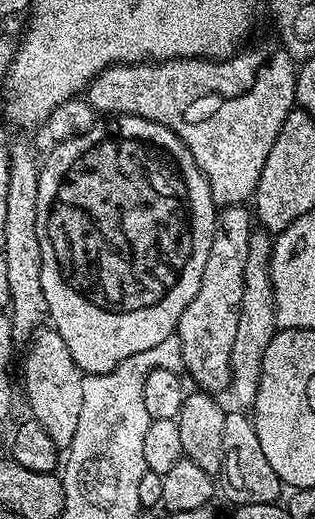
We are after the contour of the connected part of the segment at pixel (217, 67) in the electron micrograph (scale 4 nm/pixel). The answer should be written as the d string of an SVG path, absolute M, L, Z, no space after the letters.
M282 44L255 45L251 50L240 51L233 57L222 59L208 59L206 57L174 57L171 61L153 61L150 63L136 63L134 65L111 65L105 71L101 71L93 78L85 90L85 100L94 107L99 115L122 115L124 117L140 117L149 119L153 123L161 123L161 127L169 127L189 147L193 159L197 159L197 167L205 175L205 179L211 188L211 194L216 206L226 207L228 205L241 205L250 202L255 195L255 188L259 185L261 171L265 167L265 159L269 159L269 151L273 151L273 143L277 143L277 135L281 135L281 127L285 119L296 108L295 79L297 76L297 65Z

